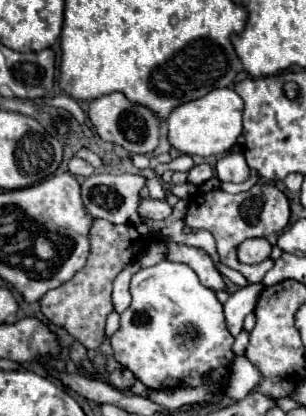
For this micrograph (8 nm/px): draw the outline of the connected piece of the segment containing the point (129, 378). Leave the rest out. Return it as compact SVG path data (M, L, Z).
M118 368L118 370L114 370L110 374L110 384L116 386L116 388L120 388L120 390L128 390L134 382L136 382L136 378L134 378L134 374L130 370Z

